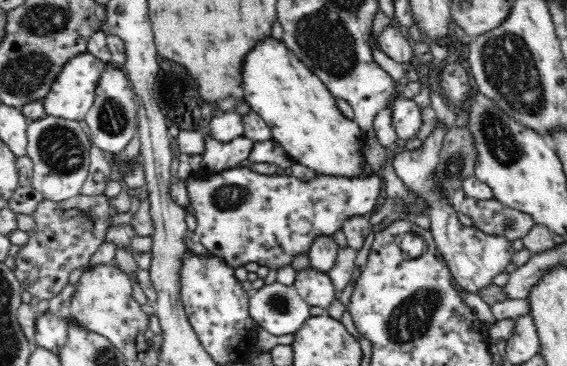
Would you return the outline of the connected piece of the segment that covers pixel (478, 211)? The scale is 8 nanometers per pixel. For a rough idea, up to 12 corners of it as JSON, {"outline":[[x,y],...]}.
{"outline":[[461,188],[450,197],[473,228],[510,241],[535,225],[530,215]]}

